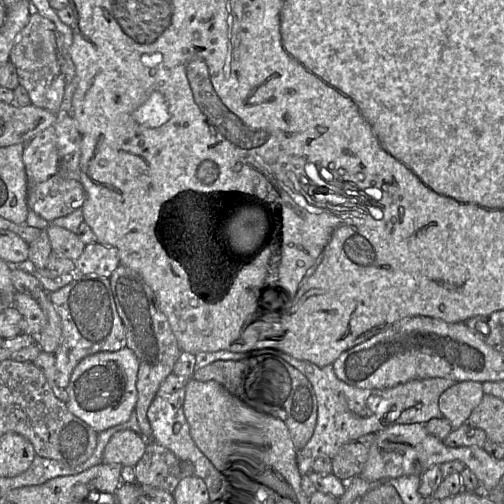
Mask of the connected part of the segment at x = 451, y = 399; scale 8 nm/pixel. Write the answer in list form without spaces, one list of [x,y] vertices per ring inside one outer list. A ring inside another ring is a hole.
[[[471,380],[457,382],[440,395],[439,409],[453,429],[457,429],[464,424],[473,409],[482,400],[485,394],[482,384]]]

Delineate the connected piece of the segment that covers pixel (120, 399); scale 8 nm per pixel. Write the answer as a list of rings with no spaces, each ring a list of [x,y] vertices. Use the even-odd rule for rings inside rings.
[[[127,347],[89,355],[74,368],[66,392],[69,411],[97,433],[127,422],[138,400],[136,388],[139,363]]]

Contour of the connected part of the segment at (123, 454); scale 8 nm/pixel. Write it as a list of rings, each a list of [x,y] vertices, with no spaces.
[[[132,430],[115,433],[103,454],[103,463],[135,467],[145,453],[148,441]]]

